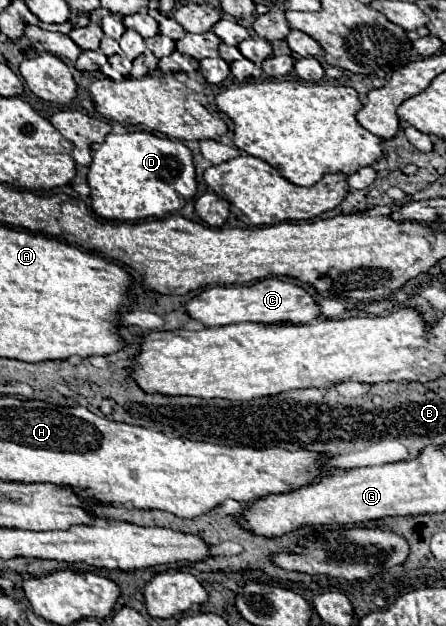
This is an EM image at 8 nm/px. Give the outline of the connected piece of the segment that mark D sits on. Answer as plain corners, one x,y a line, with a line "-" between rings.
110,132
102,144
92,144
88,186
92,210
100,218
118,222
164,218
164,214
180,210
196,194
192,152
180,140
150,132

